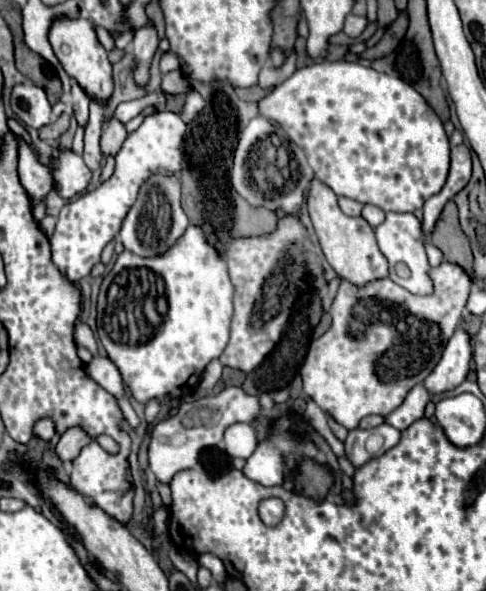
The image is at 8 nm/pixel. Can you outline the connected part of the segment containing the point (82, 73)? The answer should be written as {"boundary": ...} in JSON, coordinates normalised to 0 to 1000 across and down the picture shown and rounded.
{"boundary":[[[117,32],[101,52],[101,69],[138,127],[150,130],[191,171],[204,171],[204,178],[216,181],[233,157],[233,127],[220,86],[200,69],[191,39],[175,32]]]}

